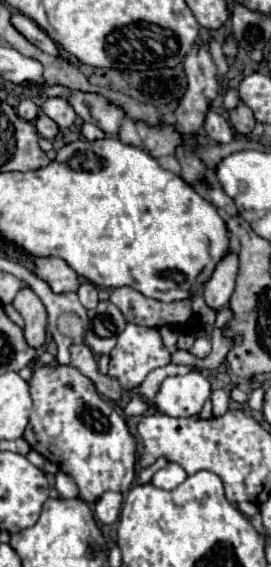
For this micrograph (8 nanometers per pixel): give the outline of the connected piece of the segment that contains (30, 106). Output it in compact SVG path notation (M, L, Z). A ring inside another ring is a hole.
M23 100L19 106L17 106L17 114L25 120L35 120L37 114L39 114L39 108L33 100Z

